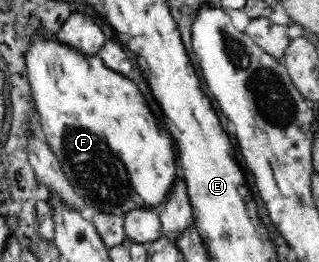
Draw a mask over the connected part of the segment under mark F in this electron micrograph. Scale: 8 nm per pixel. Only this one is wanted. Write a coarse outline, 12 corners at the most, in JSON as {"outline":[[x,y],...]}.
{"outline":[[34,32],[39,124],[85,206],[157,207],[176,148],[138,86]]}

